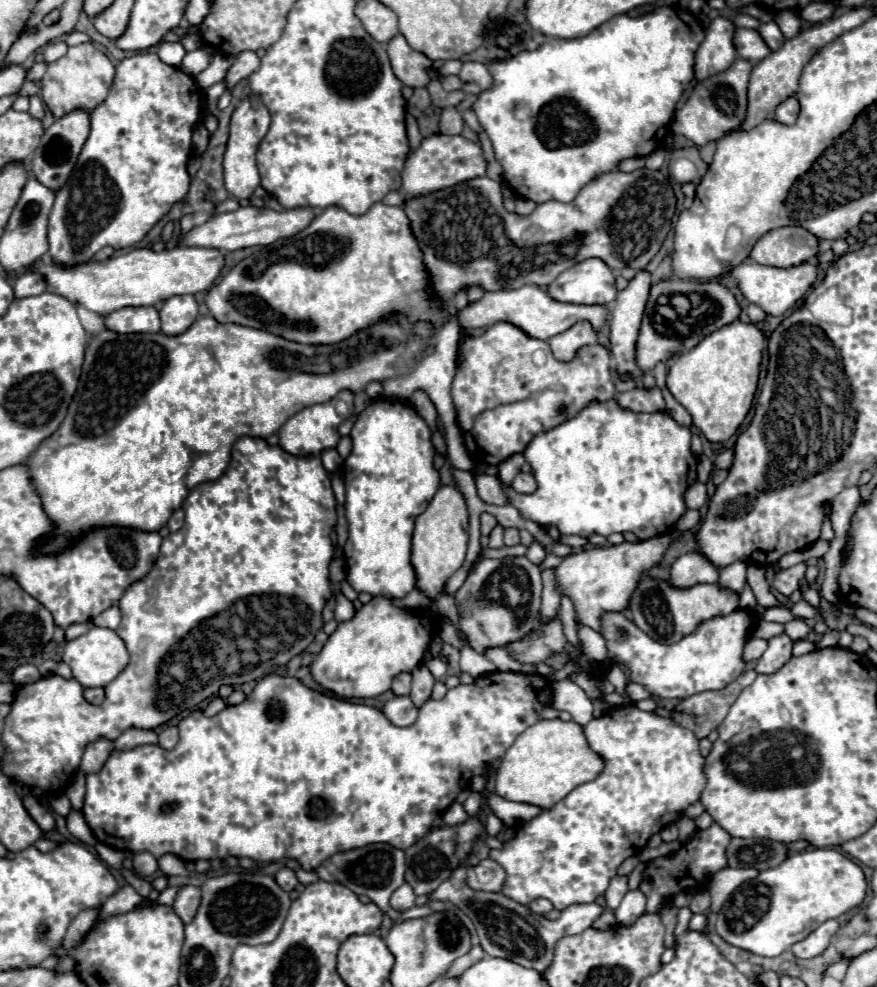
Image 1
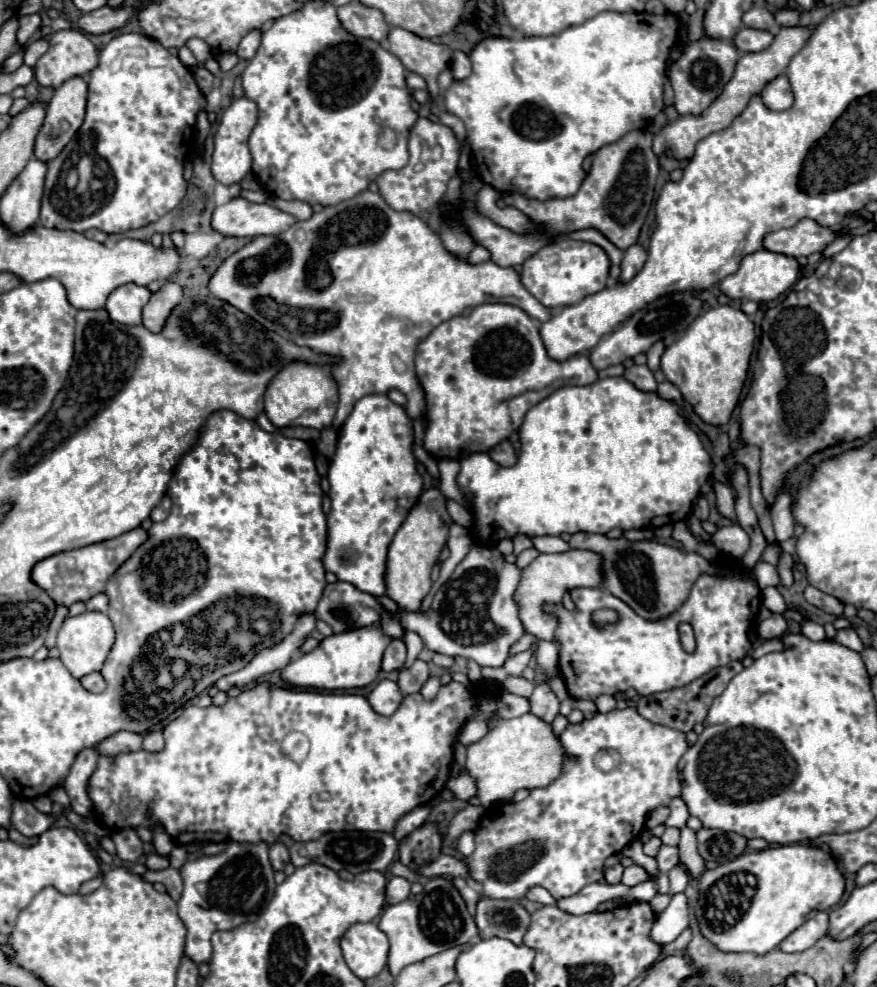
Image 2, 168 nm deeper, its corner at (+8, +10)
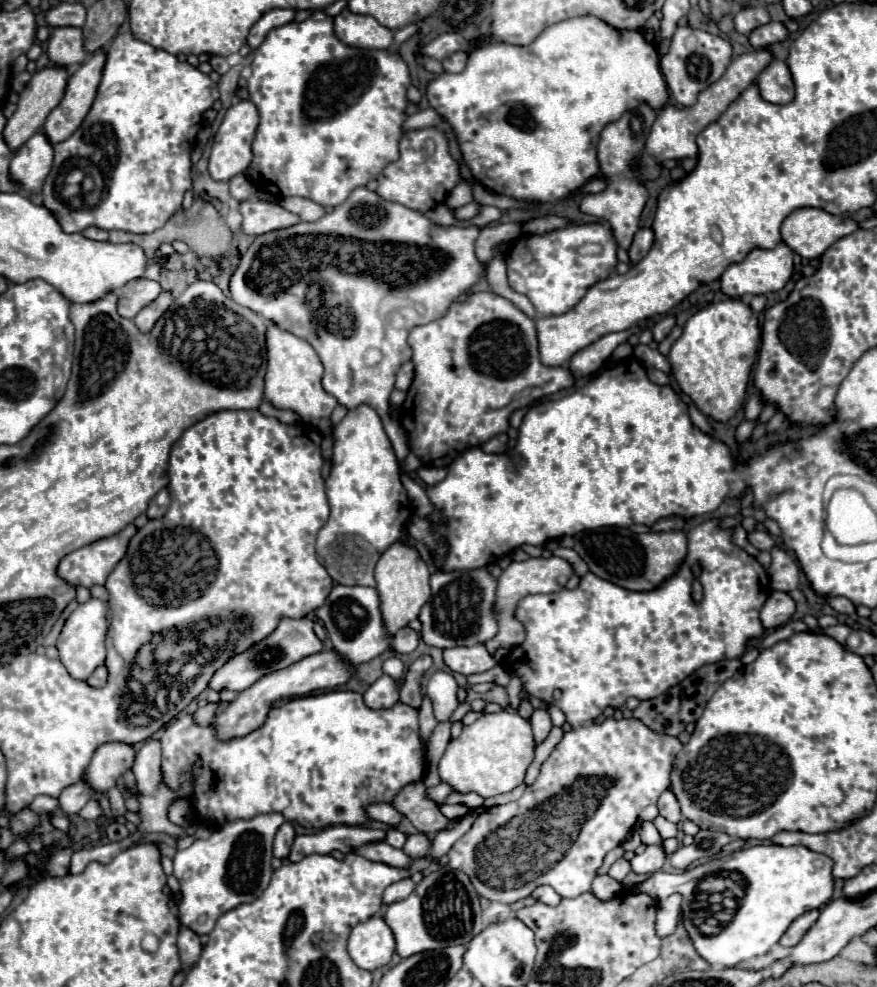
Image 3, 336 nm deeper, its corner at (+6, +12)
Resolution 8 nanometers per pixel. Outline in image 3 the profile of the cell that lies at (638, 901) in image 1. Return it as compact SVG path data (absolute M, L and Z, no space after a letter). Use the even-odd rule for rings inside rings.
M646 846L642 854L636 854L630 860L630 866L632 866L632 872L636 874L652 874L660 870L664 862L666 862L666 854L662 852L660 846Z

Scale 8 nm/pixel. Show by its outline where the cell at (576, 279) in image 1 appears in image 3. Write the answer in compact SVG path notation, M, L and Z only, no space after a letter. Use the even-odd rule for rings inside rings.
M572 224L544 236L522 236L512 242L508 254L508 284L528 296L540 316L568 312L582 300L590 286L606 280L616 268L616 242L604 224Z

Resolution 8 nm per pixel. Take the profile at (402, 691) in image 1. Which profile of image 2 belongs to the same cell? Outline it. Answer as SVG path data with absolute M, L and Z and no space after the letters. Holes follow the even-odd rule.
M390 640L390 644L384 650L382 656L382 670L390 672L390 670L400 670L406 662L406 644L404 640Z

